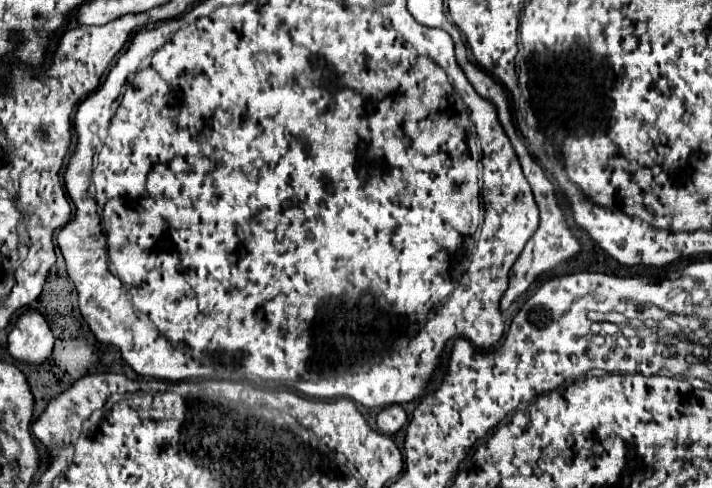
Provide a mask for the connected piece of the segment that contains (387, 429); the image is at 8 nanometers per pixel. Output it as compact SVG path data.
M394 404L394 406L386 406L378 412L376 416L376 424L378 430L384 434L394 434L398 432L404 424L406 424L406 412L402 410L402 406Z

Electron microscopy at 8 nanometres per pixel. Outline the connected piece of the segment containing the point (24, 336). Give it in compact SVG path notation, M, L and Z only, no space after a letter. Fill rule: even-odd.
M26 310L18 316L8 334L8 350L12 358L22 362L44 362L54 348L54 336L48 322L38 310Z

